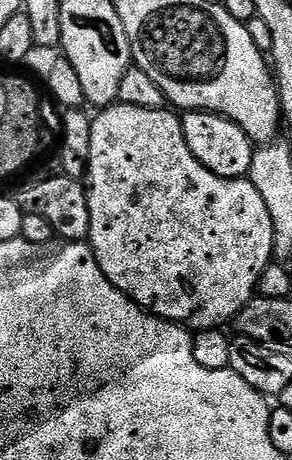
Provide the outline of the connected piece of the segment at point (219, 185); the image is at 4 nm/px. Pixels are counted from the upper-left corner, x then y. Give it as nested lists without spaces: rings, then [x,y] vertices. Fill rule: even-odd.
[[[121,104],[99,109],[92,118],[92,152],[86,169],[84,185],[90,213],[88,245],[94,249],[96,260],[108,281],[117,290],[127,294],[130,301],[136,303],[137,306],[147,310],[150,314],[155,314],[158,318],[166,319],[167,322],[176,322],[180,326],[197,332],[225,327],[256,296],[260,276],[274,258],[274,229],[272,228],[272,216],[268,216],[268,206],[264,204],[260,192],[256,192],[254,185],[246,178],[216,176],[212,172],[208,172],[208,168],[204,168],[204,164],[200,164],[200,160],[196,160],[196,156],[192,156],[182,135],[181,117],[173,109],[149,110]]]

